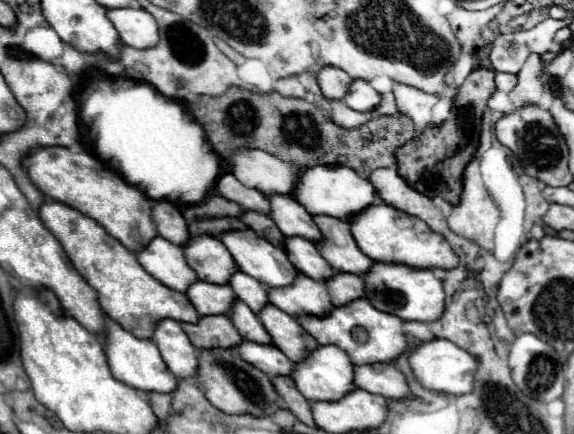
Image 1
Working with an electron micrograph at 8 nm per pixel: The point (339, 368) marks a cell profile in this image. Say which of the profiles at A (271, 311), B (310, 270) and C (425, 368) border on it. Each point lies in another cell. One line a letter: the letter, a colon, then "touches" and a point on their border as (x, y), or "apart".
A: touches (304, 353)
B: apart
C: apart

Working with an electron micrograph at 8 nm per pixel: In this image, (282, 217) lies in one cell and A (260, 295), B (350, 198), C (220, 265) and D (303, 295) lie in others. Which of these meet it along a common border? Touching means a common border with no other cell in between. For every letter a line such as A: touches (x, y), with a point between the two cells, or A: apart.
A: apart
B: touches (301, 205)
C: apart
D: apart

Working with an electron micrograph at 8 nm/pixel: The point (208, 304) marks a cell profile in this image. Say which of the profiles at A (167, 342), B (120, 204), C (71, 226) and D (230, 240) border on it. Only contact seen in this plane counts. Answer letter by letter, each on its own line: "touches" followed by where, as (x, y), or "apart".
A: apart
B: apart
C: touches (191, 303)
D: apart

